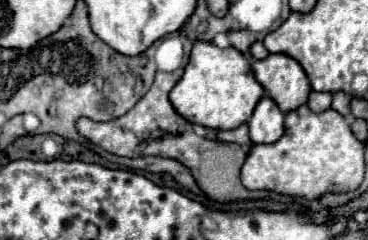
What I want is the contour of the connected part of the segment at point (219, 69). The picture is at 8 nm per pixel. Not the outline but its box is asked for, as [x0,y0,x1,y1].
[170,40,264,130]

